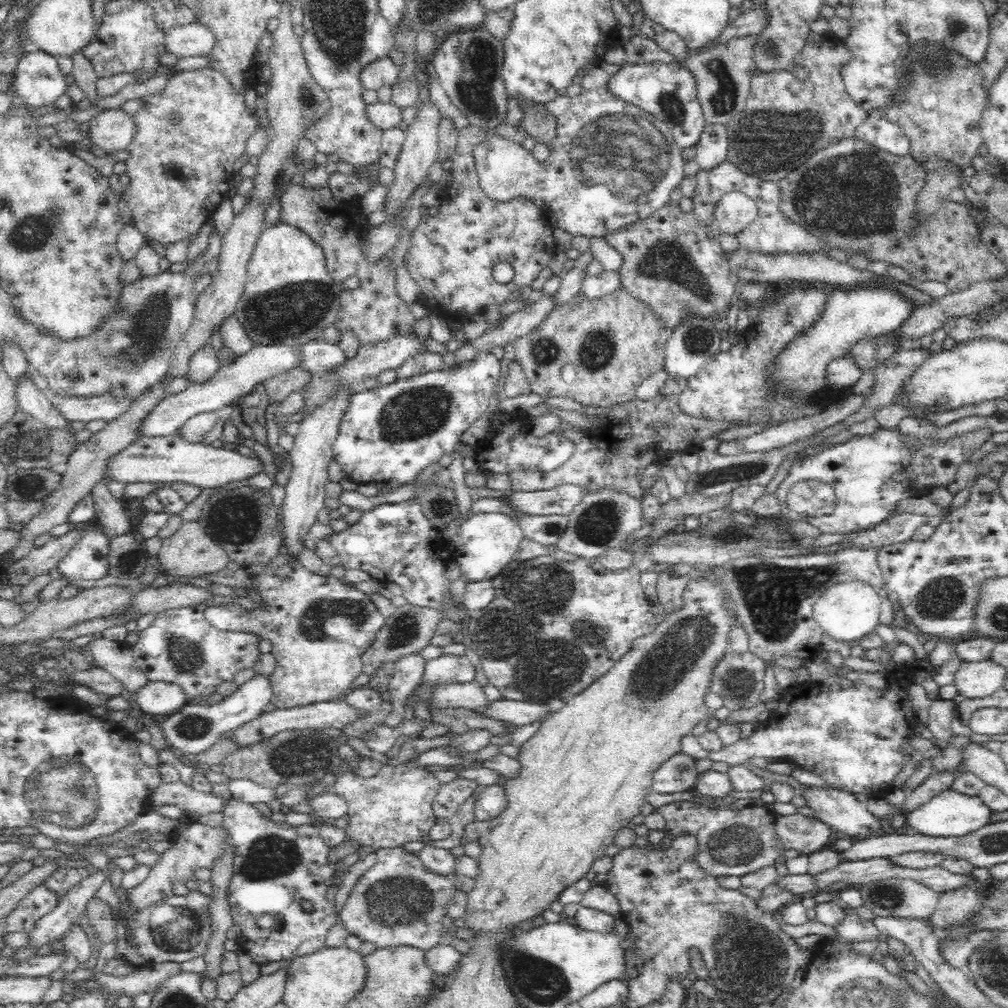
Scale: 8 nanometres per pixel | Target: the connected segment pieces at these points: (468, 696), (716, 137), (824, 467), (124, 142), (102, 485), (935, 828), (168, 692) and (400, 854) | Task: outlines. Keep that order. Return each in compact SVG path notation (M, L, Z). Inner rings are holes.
M475 678L465 683L440 684L433 695L435 705L431 708L460 706L478 712L478 710L490 706L488 696Z
M726 124L704 125L696 143L695 161L700 169L711 169L727 159L729 146L728 127Z
M880 428L874 434L856 437L837 446L828 447L815 456L793 463L789 468L786 477L775 491L781 506L780 517L784 516L794 521L802 519L828 534L870 530L886 518L890 510L903 498L926 495L934 484L947 487L955 482L954 476L958 465L968 461L975 450L989 440L990 434L992 432L985 429L963 433L948 440L910 439L898 435L898 428L894 432ZM908 441L917 441L921 449L910 455L908 449L904 447L904 442ZM809 478L834 485L838 504L832 515L800 516L799 512L788 508L787 494L790 487L795 482Z
M106 109L90 120L91 144L100 146L106 152L126 150L136 136L134 117L124 109Z
M104 480L94 485L91 490L94 503L96 503L96 516L94 523L99 525L101 531L110 539L116 538L125 532L130 531L132 522L126 514L122 498L114 497Z
M946 790L916 810L905 812L905 816L906 824L920 834L934 837L962 837L991 824L994 813L979 796L967 796L954 790Z
M148 681L136 692L136 702L142 711L148 714L169 715L176 712L184 703L189 702L183 696L181 686L171 682Z
M403 846L394 848L381 848L376 851L377 862L367 869L357 880L346 904L342 907L339 918L350 936L357 936L361 942L369 942L377 948L408 945L420 950L432 950L440 944L448 943L443 920L446 918L446 909L451 904L455 893L456 878L460 874L436 873L428 865L422 863L418 853L404 849Z

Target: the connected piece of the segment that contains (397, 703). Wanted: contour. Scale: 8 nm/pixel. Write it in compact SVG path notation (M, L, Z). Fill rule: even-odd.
M411 652L395 662L394 674L388 686L393 697L392 712L386 717L385 725L397 727L405 721L406 698L422 683L426 663L426 657L422 657L420 652Z

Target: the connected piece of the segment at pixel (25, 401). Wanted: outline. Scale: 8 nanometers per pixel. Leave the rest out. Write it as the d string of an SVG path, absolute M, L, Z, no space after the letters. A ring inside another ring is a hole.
M28 368L28 371L15 380L18 411L42 422L49 431L53 428L70 429L68 420L51 404L49 393L43 392L34 384L31 373L32 368Z

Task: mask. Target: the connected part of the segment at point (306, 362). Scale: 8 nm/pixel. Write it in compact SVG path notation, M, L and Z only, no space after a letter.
M314 340L298 348L303 354L302 368L312 375L344 365L349 360L337 344L330 344L324 340Z

